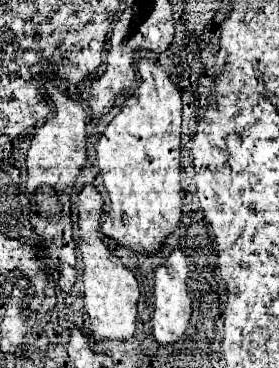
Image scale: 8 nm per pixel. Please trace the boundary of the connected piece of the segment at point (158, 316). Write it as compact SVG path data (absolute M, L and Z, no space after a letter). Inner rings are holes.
M173 248L169 256L163 256L163 264L159 264L153 272L153 296L155 296L155 312L153 312L153 336L159 344L173 344L179 338L183 338L183 332L189 324L191 316L191 296L187 290L187 278L189 278L189 268L187 268L187 258L179 248Z

